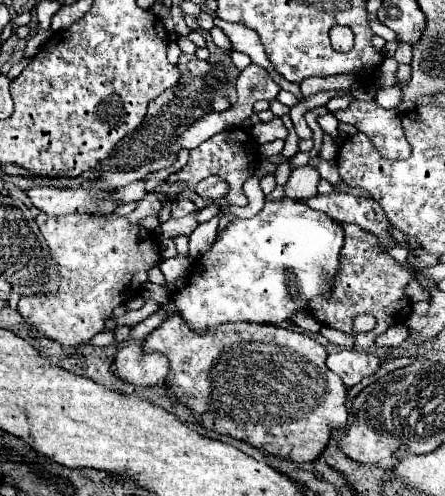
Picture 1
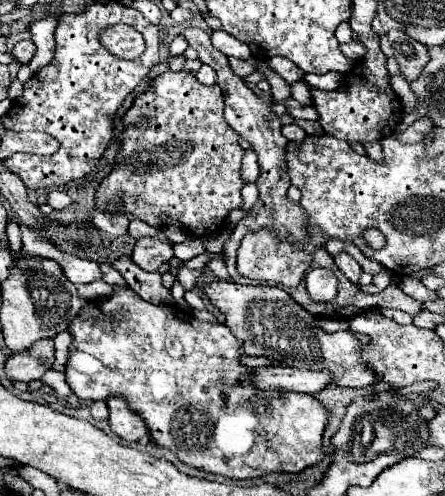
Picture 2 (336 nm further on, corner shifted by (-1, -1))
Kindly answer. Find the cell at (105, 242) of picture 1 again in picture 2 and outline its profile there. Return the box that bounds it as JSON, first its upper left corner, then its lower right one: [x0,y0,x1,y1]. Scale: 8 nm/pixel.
[6,338,54,382]

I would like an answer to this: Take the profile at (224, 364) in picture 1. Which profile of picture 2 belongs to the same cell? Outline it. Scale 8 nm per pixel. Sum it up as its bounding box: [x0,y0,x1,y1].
[66,286,330,478]

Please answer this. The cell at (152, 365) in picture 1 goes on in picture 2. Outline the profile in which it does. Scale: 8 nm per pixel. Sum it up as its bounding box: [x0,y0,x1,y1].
[106,396,146,442]

